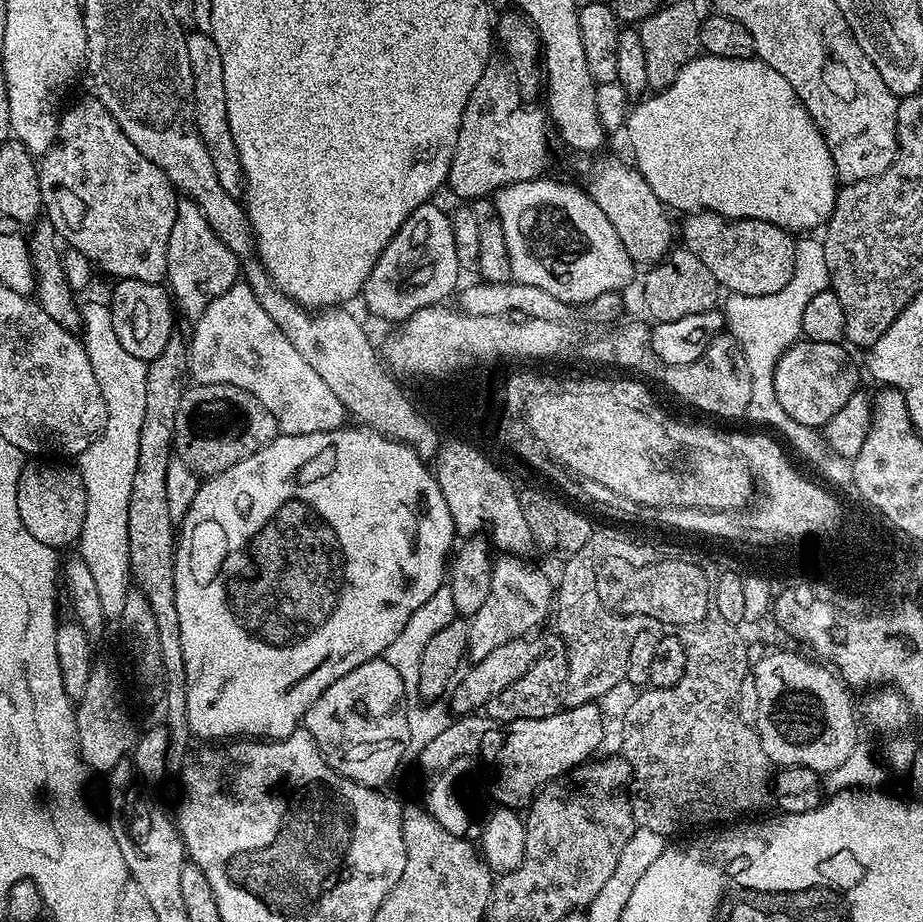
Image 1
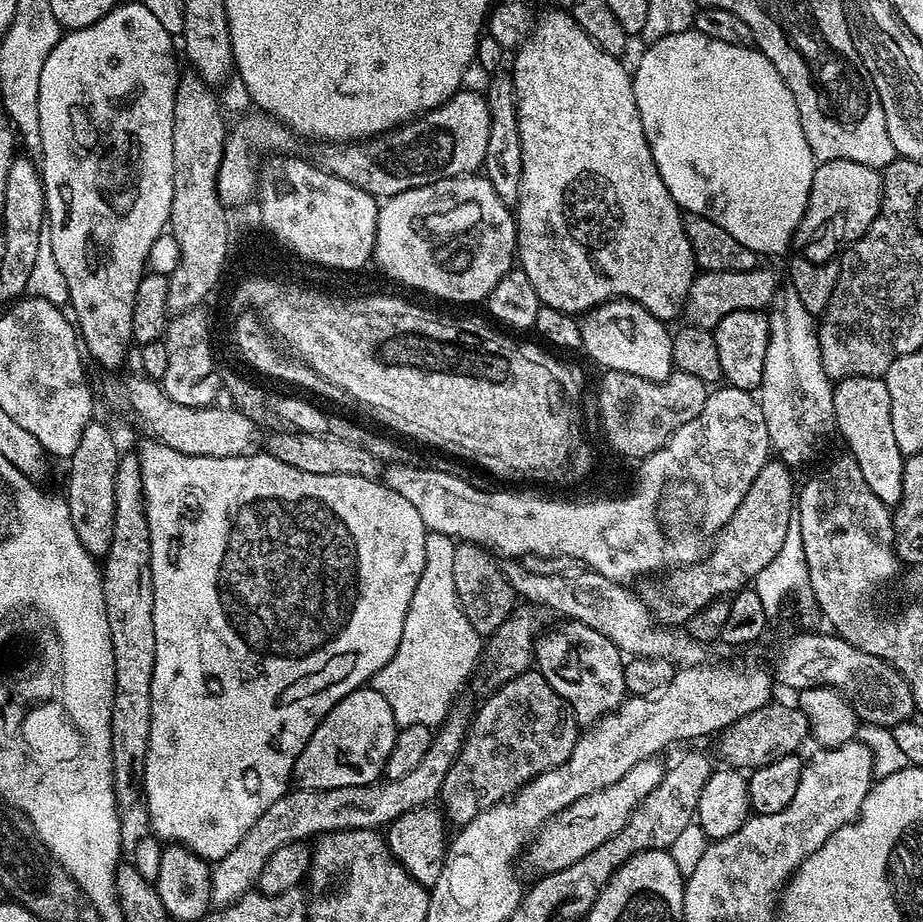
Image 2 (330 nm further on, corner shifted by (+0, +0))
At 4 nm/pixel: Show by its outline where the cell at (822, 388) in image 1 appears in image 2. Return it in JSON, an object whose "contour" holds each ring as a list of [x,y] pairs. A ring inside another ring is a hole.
{"contour":[[[851,376],[833,387],[833,414],[835,431],[844,439],[847,455],[858,462],[866,486],[883,504],[895,506],[902,500],[902,478],[904,477],[904,453],[898,450],[894,438],[894,422],[890,418],[890,390],[886,390],[883,379],[875,376]]]}

